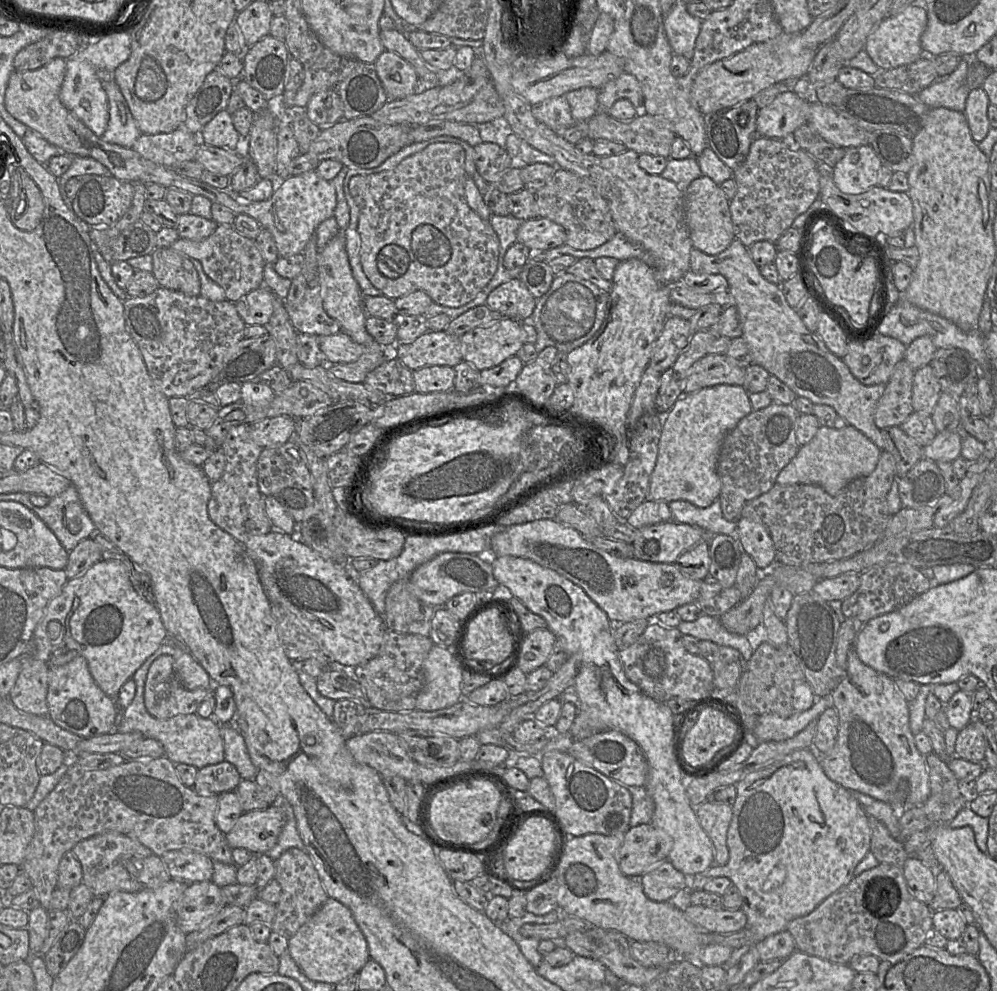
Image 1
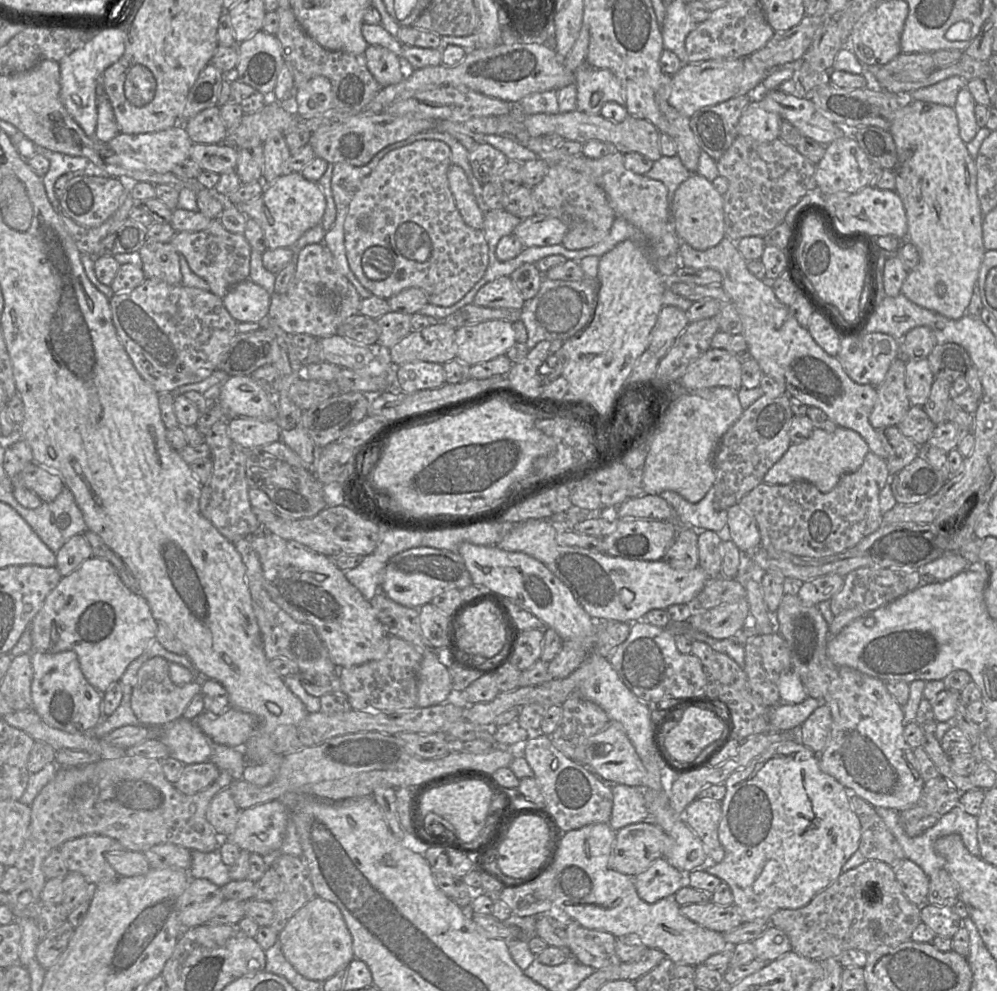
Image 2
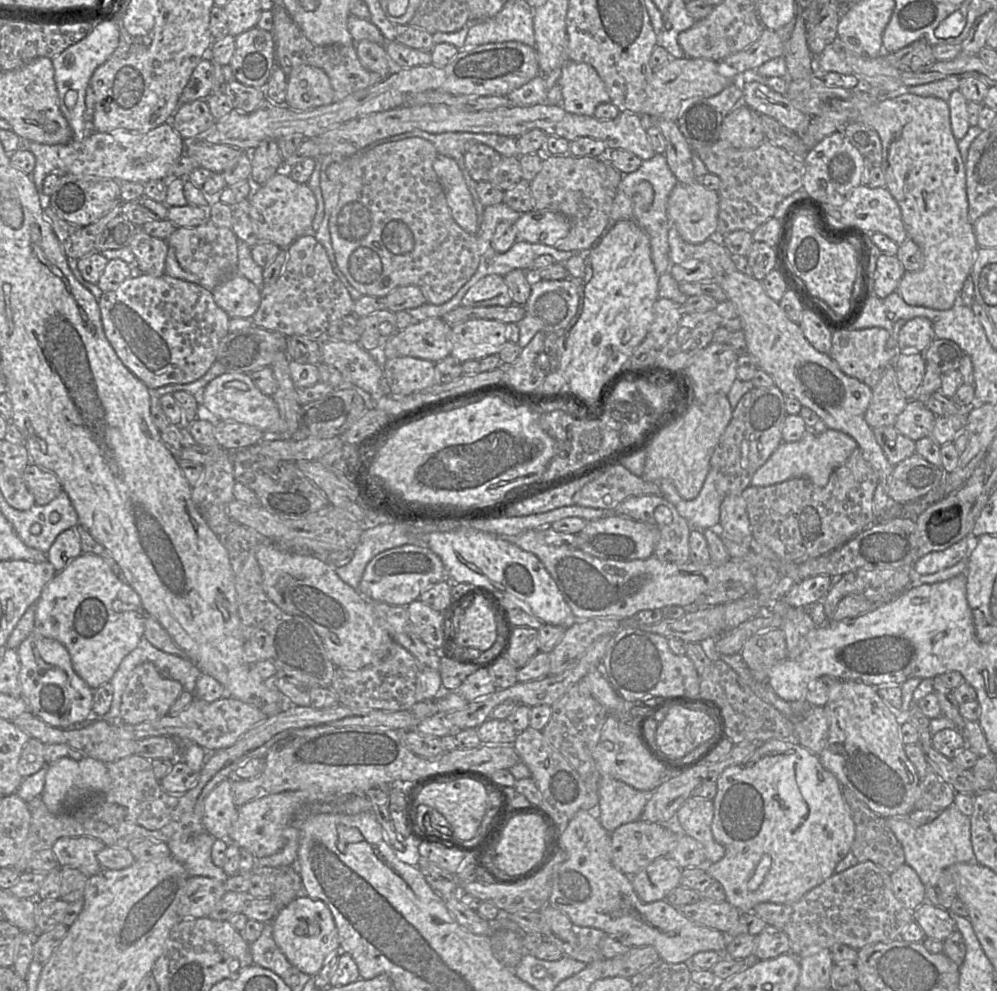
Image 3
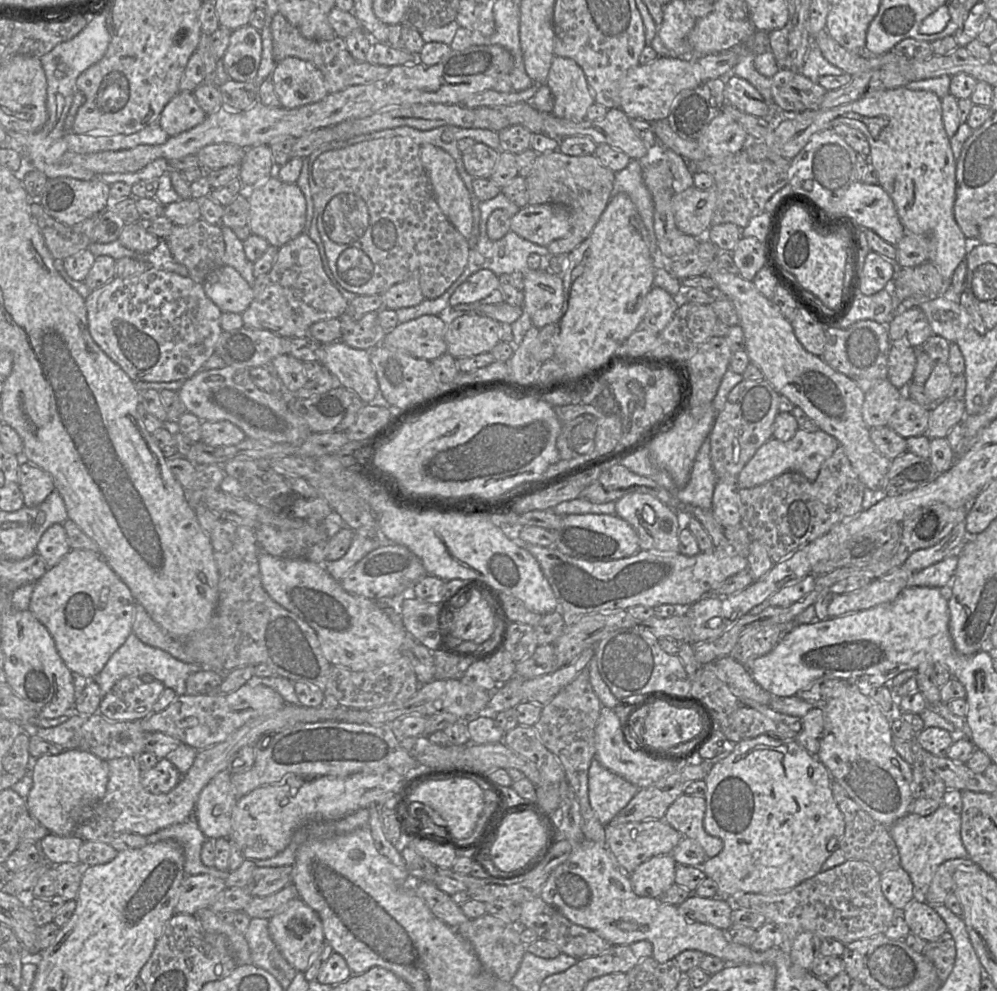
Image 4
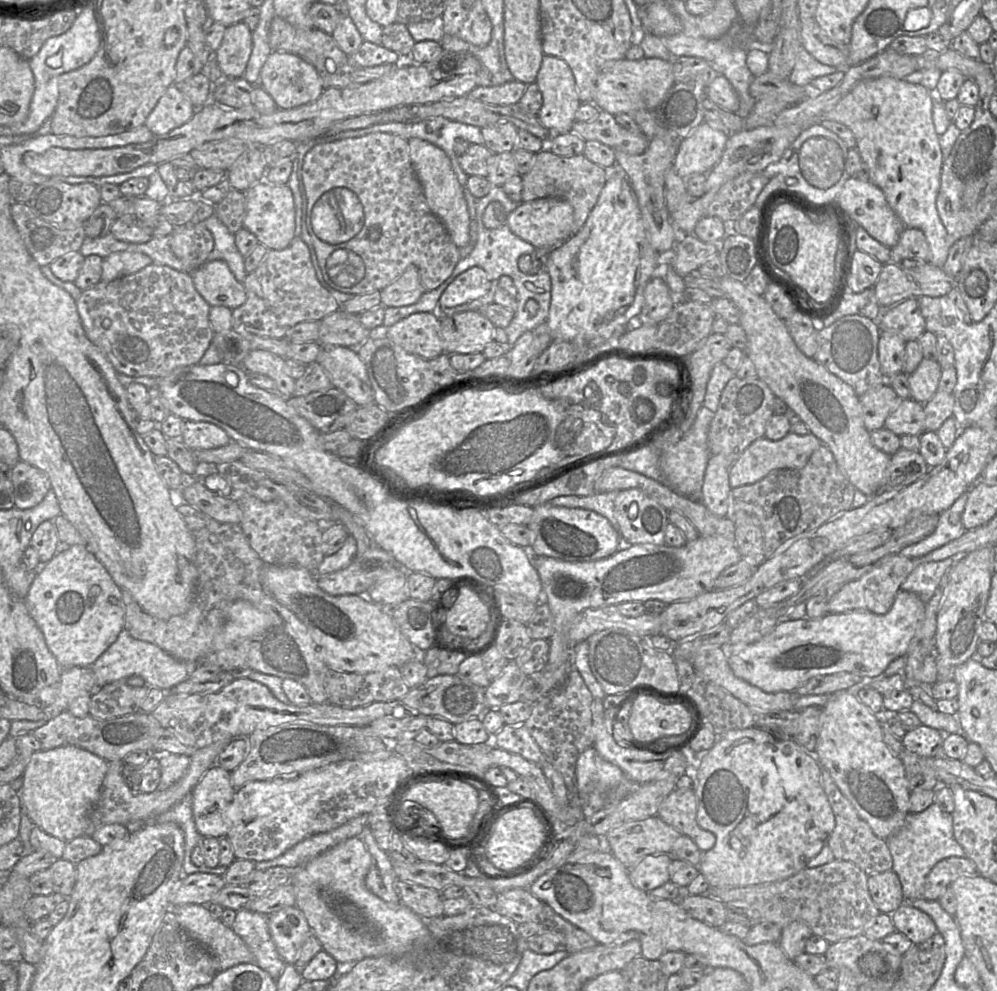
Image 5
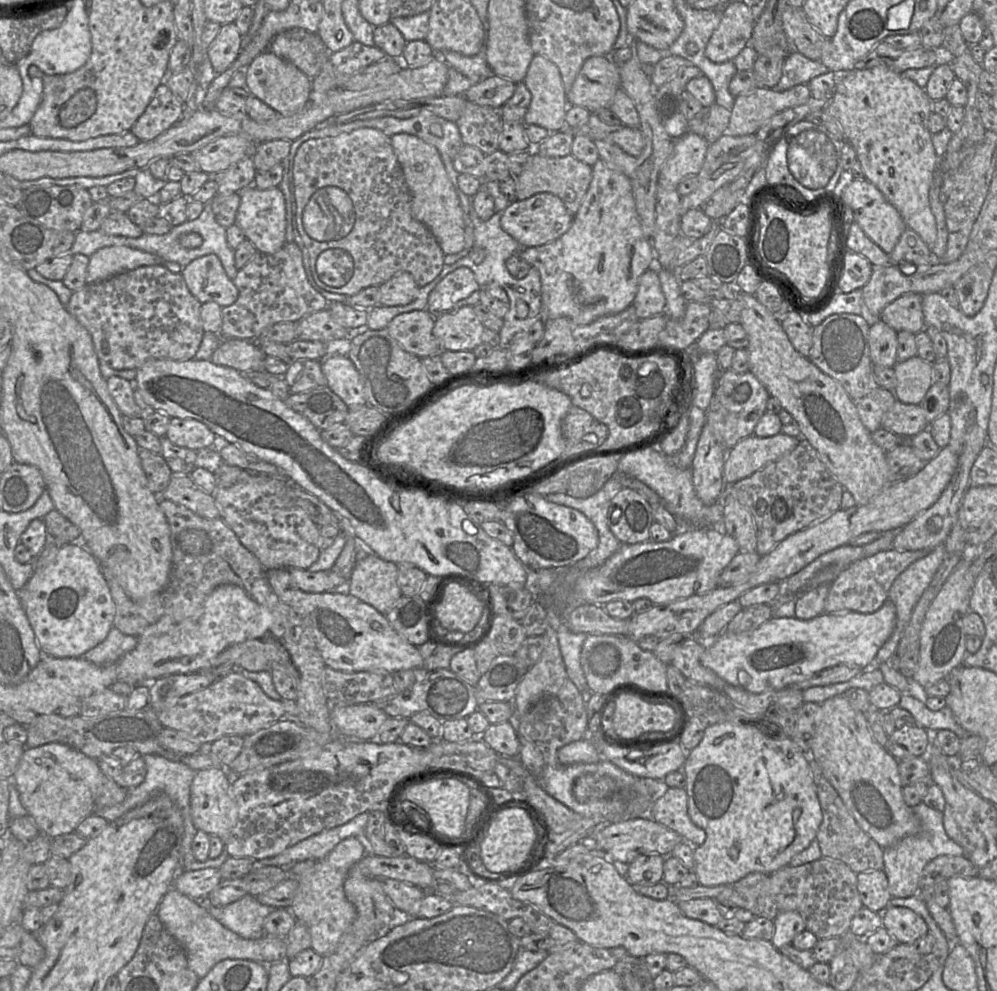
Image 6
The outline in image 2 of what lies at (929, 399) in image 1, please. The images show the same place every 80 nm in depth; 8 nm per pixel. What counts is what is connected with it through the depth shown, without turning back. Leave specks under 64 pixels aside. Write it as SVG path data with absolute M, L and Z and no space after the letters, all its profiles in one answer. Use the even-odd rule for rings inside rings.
M927 359L906 362L906 389L912 406L923 407L926 404L934 380Z

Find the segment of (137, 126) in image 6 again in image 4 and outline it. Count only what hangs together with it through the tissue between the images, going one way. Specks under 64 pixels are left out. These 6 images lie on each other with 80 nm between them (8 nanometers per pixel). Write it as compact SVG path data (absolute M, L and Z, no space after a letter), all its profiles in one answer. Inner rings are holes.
M179 91L164 107L157 124L172 137L199 125L206 116L192 92Z

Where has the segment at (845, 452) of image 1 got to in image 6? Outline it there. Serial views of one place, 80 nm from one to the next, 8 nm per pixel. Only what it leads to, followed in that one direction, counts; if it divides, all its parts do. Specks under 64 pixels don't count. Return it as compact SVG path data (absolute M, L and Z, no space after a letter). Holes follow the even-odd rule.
M783 433L771 437L752 435L742 439L728 451L723 472L725 484L751 476L793 451L800 442L801 438Z

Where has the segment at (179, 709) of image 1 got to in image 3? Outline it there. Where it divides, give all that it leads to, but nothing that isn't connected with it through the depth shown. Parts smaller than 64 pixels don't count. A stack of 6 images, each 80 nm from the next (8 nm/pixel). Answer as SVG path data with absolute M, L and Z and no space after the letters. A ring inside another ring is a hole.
M145 662L138 665L131 673L122 694L121 723L139 724L157 720L169 714L172 705L183 692L183 687L178 681L163 677L153 663Z

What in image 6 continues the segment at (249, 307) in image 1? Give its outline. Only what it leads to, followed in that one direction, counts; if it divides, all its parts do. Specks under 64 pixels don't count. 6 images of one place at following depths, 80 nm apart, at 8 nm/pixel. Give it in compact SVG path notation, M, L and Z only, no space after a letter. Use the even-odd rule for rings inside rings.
M208 254L191 261L180 274L191 294L201 303L213 302L221 307L232 305L239 291L227 276L220 259Z

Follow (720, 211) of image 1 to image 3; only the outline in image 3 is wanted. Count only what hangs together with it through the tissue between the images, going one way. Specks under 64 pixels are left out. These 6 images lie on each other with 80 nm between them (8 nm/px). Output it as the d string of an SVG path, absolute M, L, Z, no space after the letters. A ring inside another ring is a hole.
M698 180L691 184L677 183L668 198L668 216L683 240L691 244L701 244L715 237L718 227L719 196Z

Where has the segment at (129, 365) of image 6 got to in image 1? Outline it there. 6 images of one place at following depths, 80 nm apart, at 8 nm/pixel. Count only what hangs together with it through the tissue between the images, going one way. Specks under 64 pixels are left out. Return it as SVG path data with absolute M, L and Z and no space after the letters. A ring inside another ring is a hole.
M159 287L147 296L127 297L123 301L126 328L141 352L151 379L167 398L188 397L206 388L231 357L235 346L245 338L247 325L238 314L235 304L228 300L211 301L202 295L189 296Z

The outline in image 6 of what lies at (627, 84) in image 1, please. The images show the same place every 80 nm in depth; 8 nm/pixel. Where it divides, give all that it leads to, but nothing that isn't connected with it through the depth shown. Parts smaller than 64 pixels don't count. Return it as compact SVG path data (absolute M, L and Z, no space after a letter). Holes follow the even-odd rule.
M535 55L529 65L523 84L531 93L531 103L523 118L523 123L541 126L550 133L566 129L565 116L570 106L559 68L549 59Z

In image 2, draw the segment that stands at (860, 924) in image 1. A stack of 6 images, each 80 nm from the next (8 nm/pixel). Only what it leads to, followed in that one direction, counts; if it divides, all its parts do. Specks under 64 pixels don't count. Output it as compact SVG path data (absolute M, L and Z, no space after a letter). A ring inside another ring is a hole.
M867 860L860 866L842 873L838 879L829 887L818 893L806 906L799 909L781 909L774 913L769 921L771 926L781 929L790 939L792 951L812 960L822 961L828 958L836 958L845 950L854 949L870 953L881 946L896 946L904 942L911 941L913 931L921 923L919 906L911 903L903 894L901 887L896 879L895 869L884 862Z

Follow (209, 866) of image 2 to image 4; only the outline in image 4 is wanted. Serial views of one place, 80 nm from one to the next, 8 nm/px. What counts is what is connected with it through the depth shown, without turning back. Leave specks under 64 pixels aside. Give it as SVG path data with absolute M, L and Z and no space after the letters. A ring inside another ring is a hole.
M193 815L183 823L169 826L151 834L148 839L151 843L162 840L174 840L179 843L184 854L184 872L186 875L208 874L222 880L229 876L230 871L208 867L202 862L202 846L207 838Z

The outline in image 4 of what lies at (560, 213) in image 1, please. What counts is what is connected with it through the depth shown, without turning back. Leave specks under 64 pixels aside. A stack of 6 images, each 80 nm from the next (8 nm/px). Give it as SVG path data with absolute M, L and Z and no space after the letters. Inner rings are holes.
M556 150L539 154L525 180L530 205L555 203L567 206L572 212L572 228L569 234L547 246L551 256L559 256L568 254L589 237L613 196L615 172L603 166L594 155L570 156Z

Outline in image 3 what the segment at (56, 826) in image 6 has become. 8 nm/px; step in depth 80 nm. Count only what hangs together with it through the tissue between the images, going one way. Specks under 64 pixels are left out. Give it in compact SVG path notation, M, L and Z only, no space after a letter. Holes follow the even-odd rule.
M84 756L80 760L63 757L53 763L48 763L46 767L45 783L40 798L53 814L73 810L84 799L105 794L111 788L107 763L89 756Z

